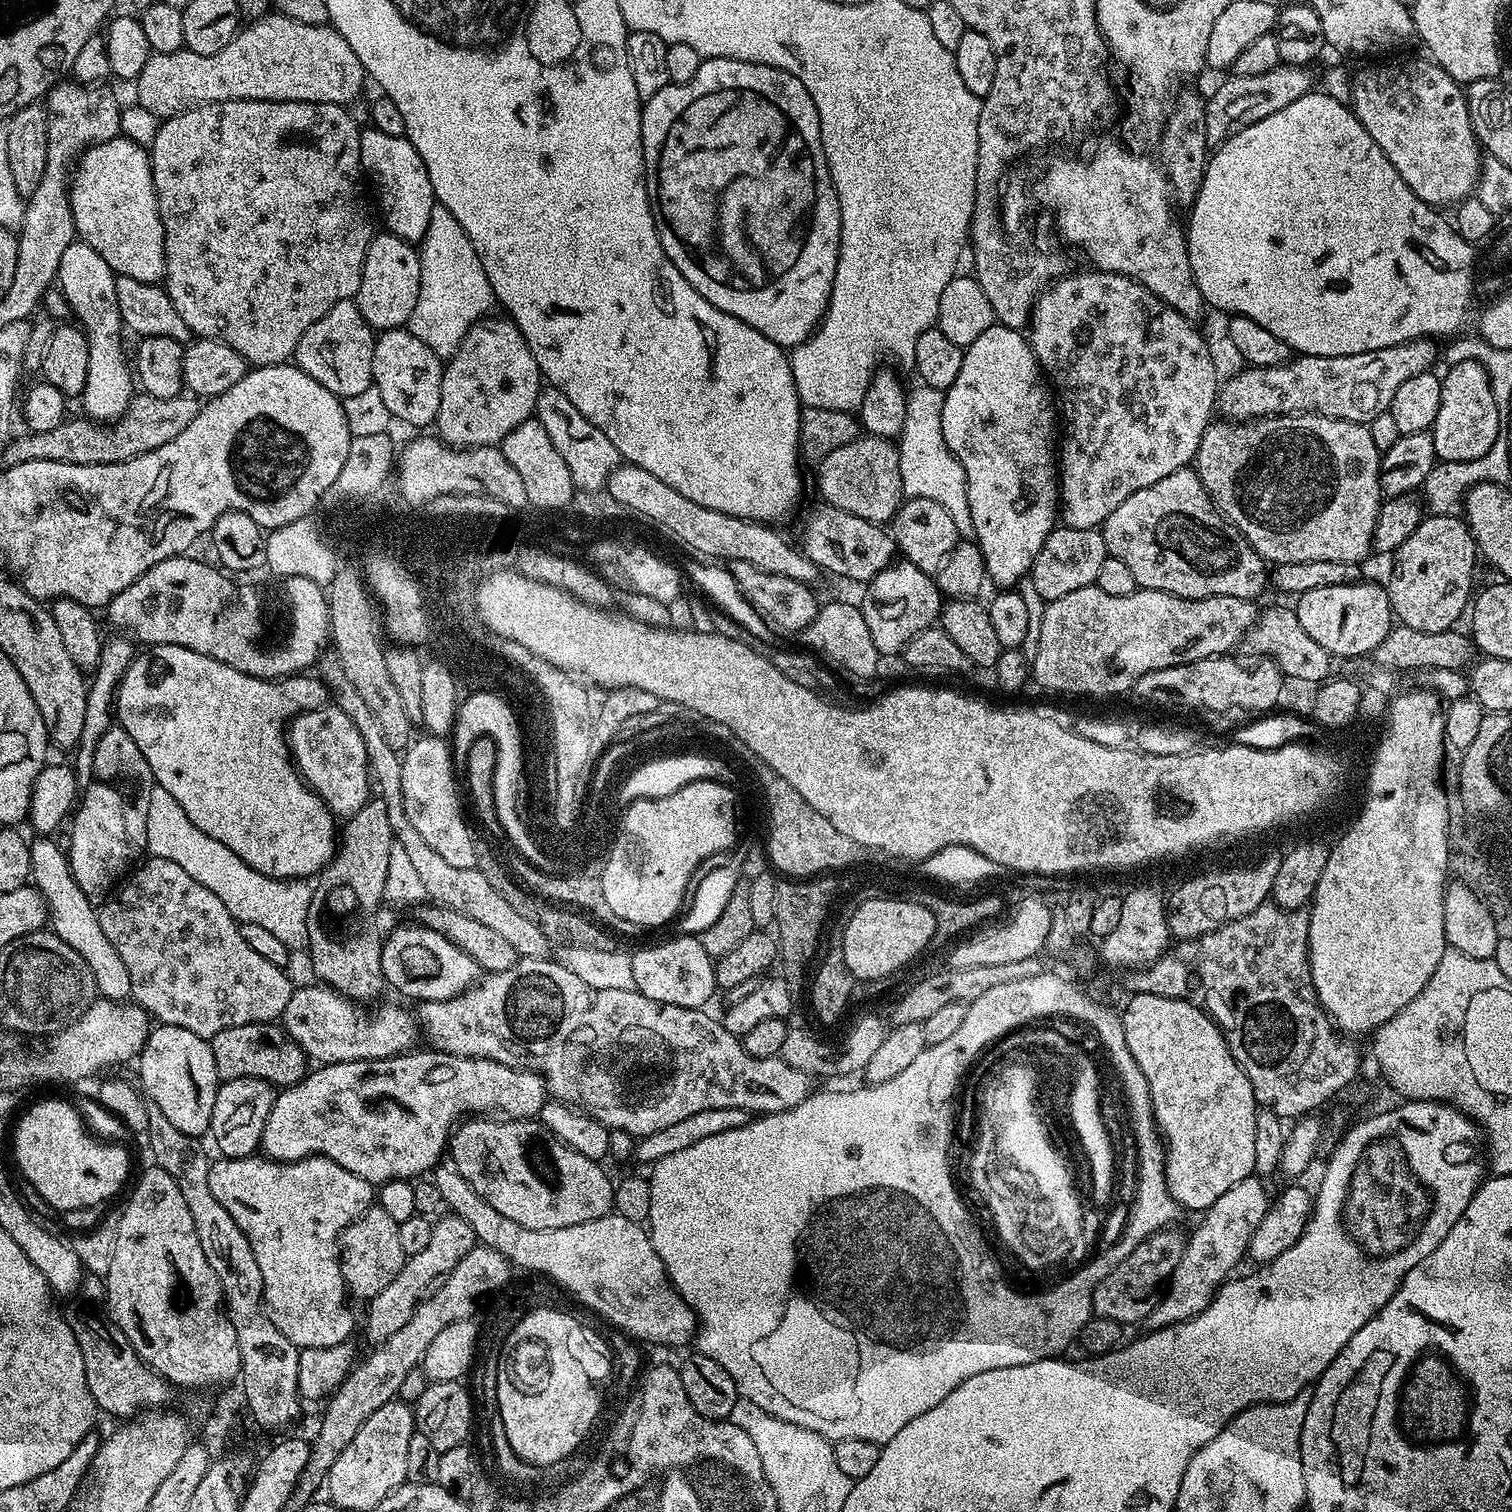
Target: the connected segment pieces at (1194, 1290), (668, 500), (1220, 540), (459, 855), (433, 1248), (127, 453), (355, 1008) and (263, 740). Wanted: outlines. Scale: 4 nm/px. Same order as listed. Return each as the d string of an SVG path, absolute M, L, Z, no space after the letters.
M1255 1174L1242 1178L1242 1182L1234 1182L1218 1202L1203 1209L1200 1225L1187 1237L1182 1258L1167 1279L1156 1307L1146 1319L1149 1329L1165 1328L1197 1316L1206 1310L1220 1285L1237 1271L1236 1263L1245 1259L1250 1238L1270 1207L1270 1195L1264 1184L1265 1181Z
M621 463L610 474L606 489L615 501L622 502L629 513L637 512L638 515L645 516L650 523L657 524L670 539L685 544L692 554L715 558L720 562L750 562L750 566L758 570L782 574L806 585L811 585L812 579L818 575L816 563L809 560L803 551L795 543L792 545L782 533L775 532L775 527L762 524L759 520L743 520L725 512L710 510L706 506L698 506L698 502L690 502L690 498L678 494L674 486L666 486L662 478L654 478L650 470L642 470L637 464Z
M1192 466L1174 470L1174 474L1166 474L1162 482L1154 482L1154 486L1130 494L1114 514L1105 518L1102 531L1108 554L1126 562L1140 588L1162 590L1191 600L1229 596L1255 601L1264 583L1267 585L1270 580L1269 569L1264 569L1266 561L1253 550L1246 537L1225 520L1224 513L1217 510Z
M431 734L417 735L407 748L403 749L402 766L402 802L406 806L406 818L414 830L432 849L450 866L455 868L474 868L476 851L474 850L474 832L464 821L464 812L460 809L460 792L456 789L458 772L454 767L452 749L447 739Z
M451 1214L441 1215L432 1225L430 1242L426 1242L426 1246L422 1246L418 1254L405 1259L402 1270L398 1270L398 1274L386 1286L386 1290L382 1290L382 1294L367 1301L368 1317L364 1320L364 1336L369 1340L369 1345L378 1345L390 1338L394 1330L400 1330L410 1320L410 1314L414 1314L431 1280L444 1276L476 1243L476 1236L466 1221Z
M141 391L139 394L133 395L132 401L124 413L111 422L101 422L91 418L83 418L84 420L66 418L61 424L54 426L54 430L28 432L23 434L24 436L18 437L17 440L15 438L9 439L3 445L3 448L5 447L5 461L3 463L11 466L31 460L53 460L63 464L113 464L114 462L122 462L146 454L150 450L158 450L158 446L166 446L166 442L178 438L178 434L182 434L182 430L186 430L186 426L190 426L190 422L194 422L194 418L200 413L201 407L202 400L199 396L181 394L174 398L154 398L150 393Z
M311 982L293 987L290 994L290 1002L286 1002L286 1010L282 1010L279 1023L282 1025L285 1036L289 1036L296 1045L303 1050L309 1061L317 1065L337 1064L338 1062L358 1062L359 1060L385 1060L391 1056L398 1056L402 1052L407 1052L413 1047L412 1044L418 1040L418 1024L404 1008L399 1008L396 1004L384 1004L381 1008L376 1008L373 1012L367 1012L367 1007L348 999L340 992L335 992L327 984Z
M153 644L147 650L141 651L132 661L132 665L124 671L120 687L116 689L115 719L118 721L119 727L124 728L126 734L130 734L130 738L134 738L138 750L150 766L153 781L159 787L170 790L170 794L174 794L174 798L178 798L178 806L182 806L182 810L186 810L186 818L190 818L190 822L194 822L194 826L198 826L198 830L202 830L202 834L222 842L222 846L234 850L234 854L238 854L238 858L242 858L242 862L246 862L246 866L267 876L272 876L275 880L299 880L309 878L308 876L315 877L332 861L338 847L337 821L334 819L332 811L324 805L324 799L305 784L288 747L286 729L289 727L292 717L315 708L325 707L330 700L330 691L321 677L316 674L308 675L312 674L297 674L278 680L263 680L257 676L242 674L206 654L198 654L189 648L173 644Z

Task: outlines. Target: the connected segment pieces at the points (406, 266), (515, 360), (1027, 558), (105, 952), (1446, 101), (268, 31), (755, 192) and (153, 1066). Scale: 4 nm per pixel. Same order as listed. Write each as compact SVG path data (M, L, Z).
M377 231L366 250L362 278L354 297L362 318L366 318L374 330L405 327L414 314L419 289L419 251L409 241L398 238L390 231Z
M507 318L485 319L475 324L466 338L456 347L453 356L447 357L442 374L442 398L438 402L435 431L445 444L454 448L496 446L522 422L533 419L536 399L542 387L540 367L534 362L534 354L526 338Z
M999 322L992 323L983 334L978 334L978 338L974 338L974 342L964 349L962 370L958 370L958 378L954 378L954 382L944 392L942 438L946 438L946 446L956 455L966 474L970 518L976 531L974 540L980 545L984 555L988 580L996 583L995 587L1000 590L1015 589L1031 573L1033 558L1038 554L1038 550L1042 550L1042 542L1046 542L1046 538L1058 524L1058 408L1057 405L1056 408L1052 405L1051 395L1053 396L1053 393L1046 383L1046 377L1040 363L1036 360L1034 350L1028 343L1027 335L1021 329L1011 328Z
M52 838L33 839L31 846L34 887L48 906L51 931L55 932L58 938L62 938L62 942L66 942L70 950L78 950L78 954L82 954L86 966L90 966L90 974L94 974L97 993L103 999L127 1001L132 995L130 973L122 963L118 950L114 950L110 938L102 934L100 914L93 901L88 899L79 888L78 882L73 880L69 853L63 847L60 849Z
M1431 59L1376 64L1355 73L1350 107L1422 202L1455 206L1475 193L1482 148L1468 117L1465 89Z
M265 14L241 27L236 37L218 54L196 54L187 50L170 54L155 53L142 66L142 74L134 82L136 100L152 116L176 116L200 104L217 104L223 100L297 100L311 104L348 106L366 84L366 73L358 54L350 50L350 42L328 24L310 26L279 14Z
M730 58L701 59L698 74L685 84L669 83L654 98L643 101L640 113L640 137L644 147L644 181L648 184L648 197L652 203L652 213L656 219L656 229L660 235L662 246L678 266L678 270L718 310L754 326L766 338L770 338L781 348L791 350L808 339L828 309L828 299L832 293L834 270L838 266L840 253L840 207L838 194L832 185L830 170L826 162L826 154L822 150L818 110L814 106L814 98L790 74L765 64L751 64Z
M160 1024L148 1034L138 1057L140 1064L139 1087L151 1104L158 1106L172 1125L178 1126L182 1134L200 1138L211 1129L214 1114L214 1098L218 1077L214 1066L211 1043L190 1030Z

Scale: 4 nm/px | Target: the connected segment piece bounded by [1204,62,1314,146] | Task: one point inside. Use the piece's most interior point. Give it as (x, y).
(1238, 102)

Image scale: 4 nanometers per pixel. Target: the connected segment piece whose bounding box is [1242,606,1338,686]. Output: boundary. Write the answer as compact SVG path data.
M1295 607L1288 608L1268 608L1259 613L1256 623L1250 631L1246 633L1242 641L1242 648L1249 652L1252 658L1267 658L1273 660L1281 672L1289 681L1301 680L1304 684L1319 686L1333 675L1332 672L1338 664L1337 657L1332 656L1310 634L1306 634L1306 629L1302 622L1298 622L1298 614Z

